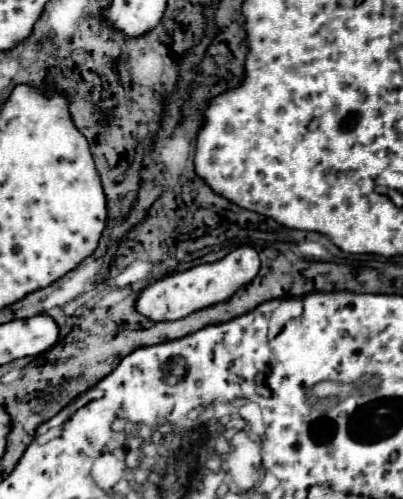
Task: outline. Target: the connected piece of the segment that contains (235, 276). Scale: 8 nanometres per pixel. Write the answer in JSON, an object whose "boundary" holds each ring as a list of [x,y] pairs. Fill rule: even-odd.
{"boundary":[[[239,246],[216,263],[198,265],[198,267],[192,267],[182,273],[166,275],[162,279],[158,279],[156,283],[148,285],[140,293],[140,297],[136,301],[136,309],[142,315],[150,317],[152,321],[182,319],[194,311],[228,301],[242,285],[248,285],[256,277],[260,264],[258,252],[253,247]]]}

